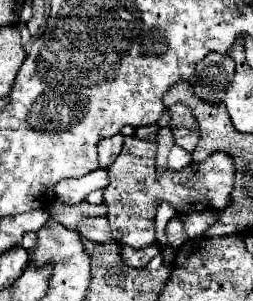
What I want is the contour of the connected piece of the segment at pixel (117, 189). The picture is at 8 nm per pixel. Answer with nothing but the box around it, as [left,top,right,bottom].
[103,136,233,248]

